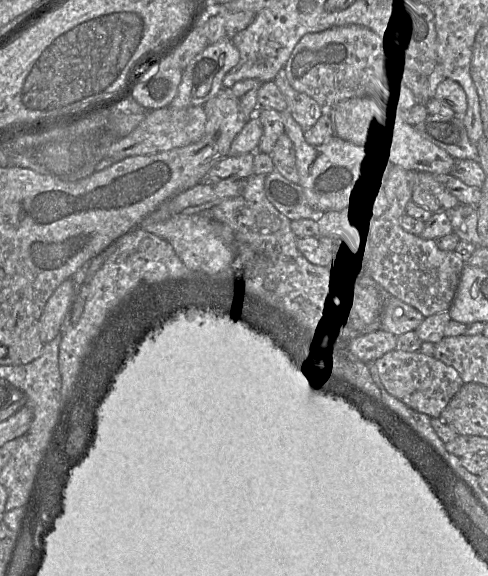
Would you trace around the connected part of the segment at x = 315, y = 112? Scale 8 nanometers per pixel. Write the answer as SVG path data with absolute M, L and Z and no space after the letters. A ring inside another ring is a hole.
M283 69L279 71L273 82L280 90L288 111L303 131L313 126L322 116L320 107L312 98L291 87Z

